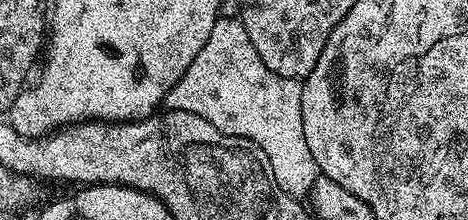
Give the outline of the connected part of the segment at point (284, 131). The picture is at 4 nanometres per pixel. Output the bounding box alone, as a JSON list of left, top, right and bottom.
[163,17,305,188]

